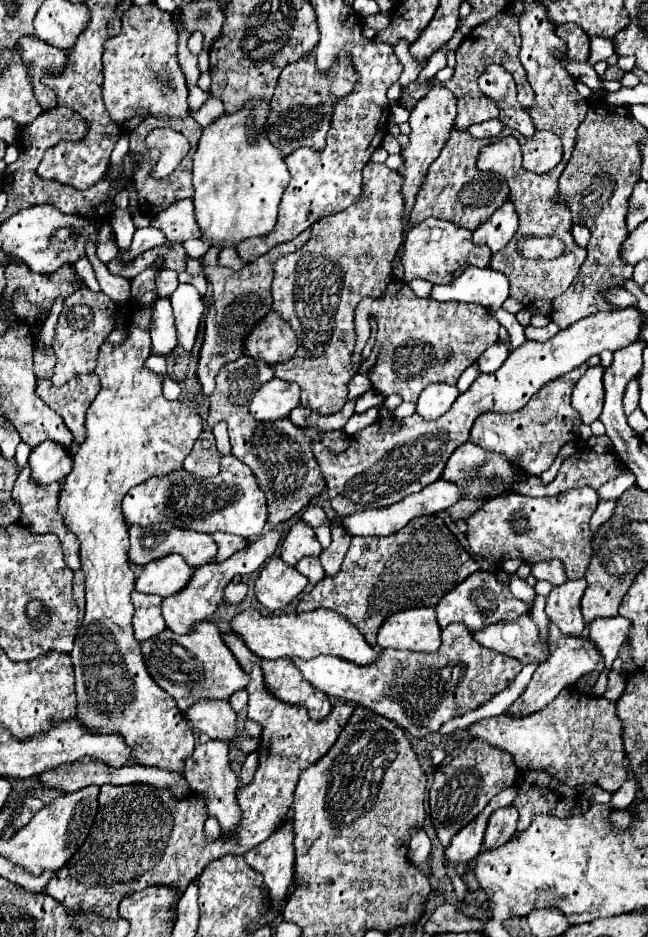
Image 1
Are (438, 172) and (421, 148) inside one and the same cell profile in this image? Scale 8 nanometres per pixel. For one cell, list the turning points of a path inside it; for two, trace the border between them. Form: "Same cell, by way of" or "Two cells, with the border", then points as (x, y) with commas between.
Two cells, with the border (410, 226), (409, 215), (415, 202), (416, 194), (425, 180), (427, 169), (437, 159), (438, 154), (449, 138), (451, 129), (454, 128)

